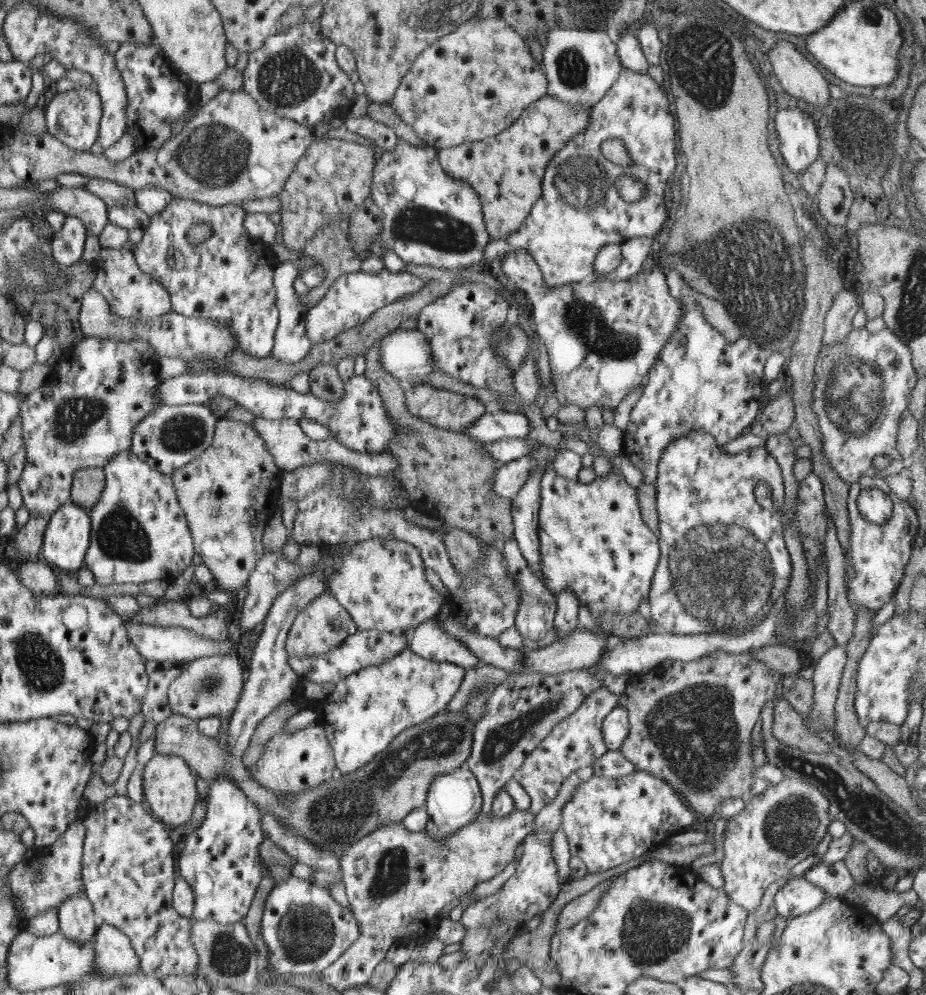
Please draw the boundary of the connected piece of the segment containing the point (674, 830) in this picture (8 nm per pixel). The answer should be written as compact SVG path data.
M634 770L629 775L618 778L593 774L584 780L584 784L576 786L574 796L562 808L561 826L568 839L570 854L582 859L588 873L600 874L600 872L606 872L610 868L616 868L616 866L643 856L646 851L658 848L671 836L688 829L688 826L694 822L692 811L663 777L655 777L641 770Z

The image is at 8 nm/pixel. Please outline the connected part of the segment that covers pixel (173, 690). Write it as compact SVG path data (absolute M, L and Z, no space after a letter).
M228 654L189 661L168 687L169 706L173 713L195 721L206 717L218 717L227 723L239 706L240 696L247 686L249 667L244 668L244 663L246 658Z

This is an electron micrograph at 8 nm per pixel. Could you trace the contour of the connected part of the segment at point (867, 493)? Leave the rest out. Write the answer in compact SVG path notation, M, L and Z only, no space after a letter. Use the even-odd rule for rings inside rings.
M868 488L858 496L857 510L866 522L884 524L892 514L893 503L882 490Z

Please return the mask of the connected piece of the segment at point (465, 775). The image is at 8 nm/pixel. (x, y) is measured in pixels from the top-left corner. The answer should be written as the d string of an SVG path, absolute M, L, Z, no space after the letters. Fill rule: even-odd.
M467 761L455 768L448 774L434 778L428 794L426 794L426 811L430 815L430 820L426 822L426 832L434 839L446 839L450 835L456 834L460 827L468 826L468 823L475 822L476 814L480 814L482 810L482 797L480 789L476 782L475 773L469 768Z

